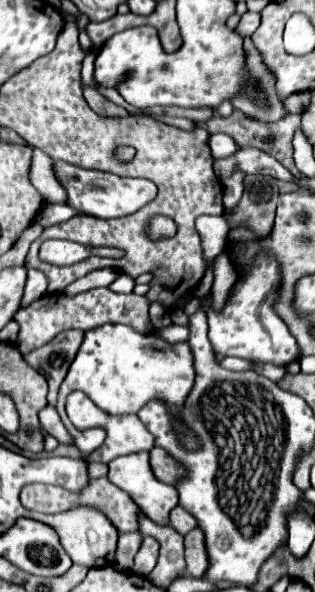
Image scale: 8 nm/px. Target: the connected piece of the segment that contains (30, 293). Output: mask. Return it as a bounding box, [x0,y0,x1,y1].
[22,270,48,306]

